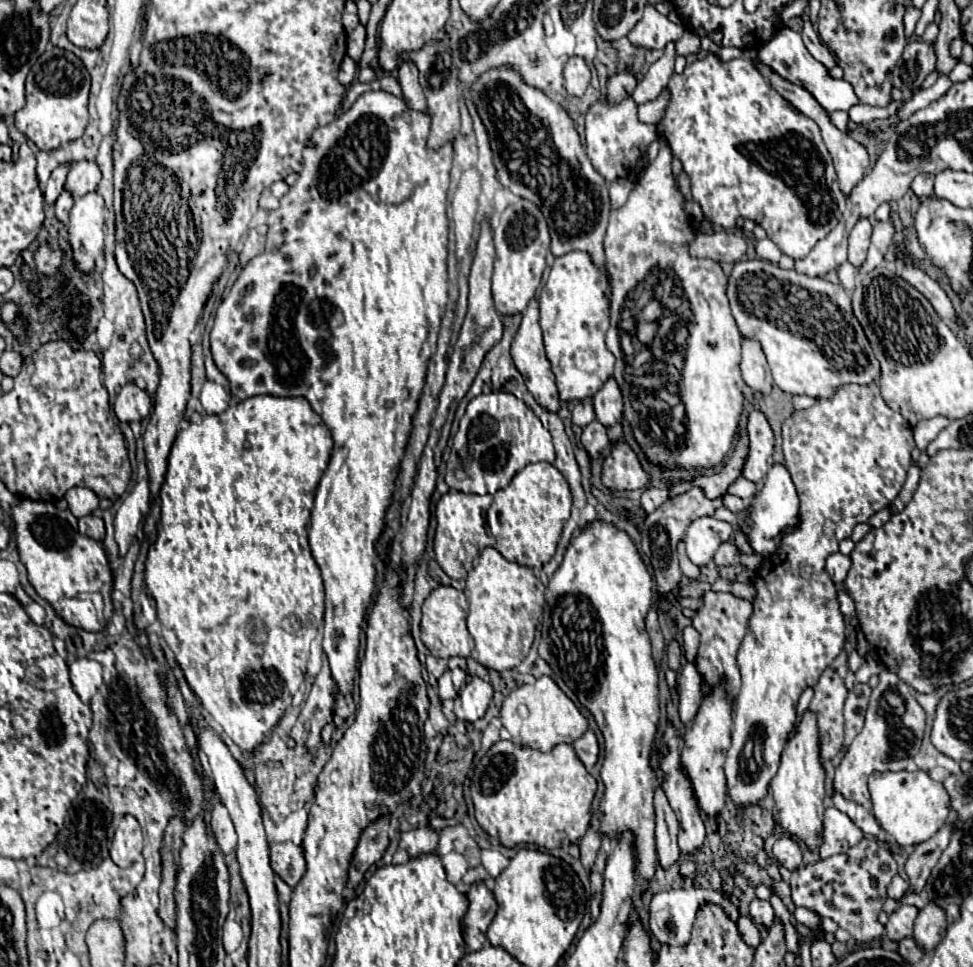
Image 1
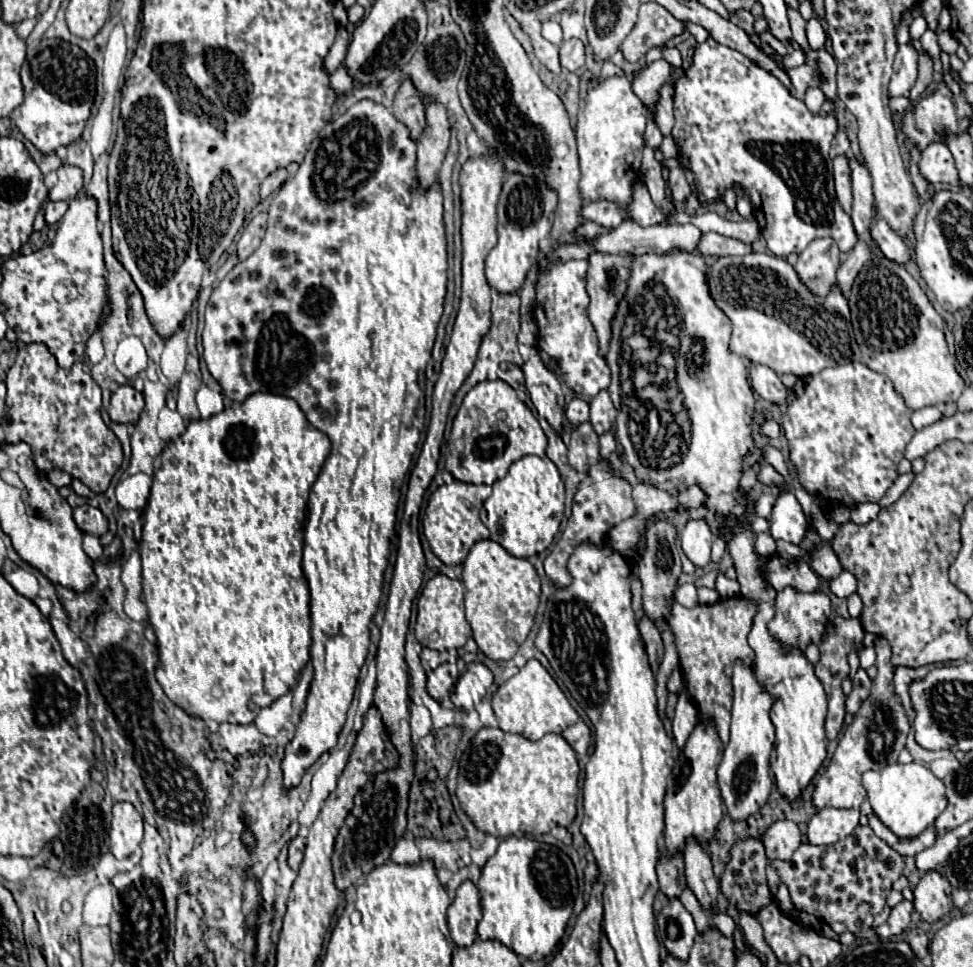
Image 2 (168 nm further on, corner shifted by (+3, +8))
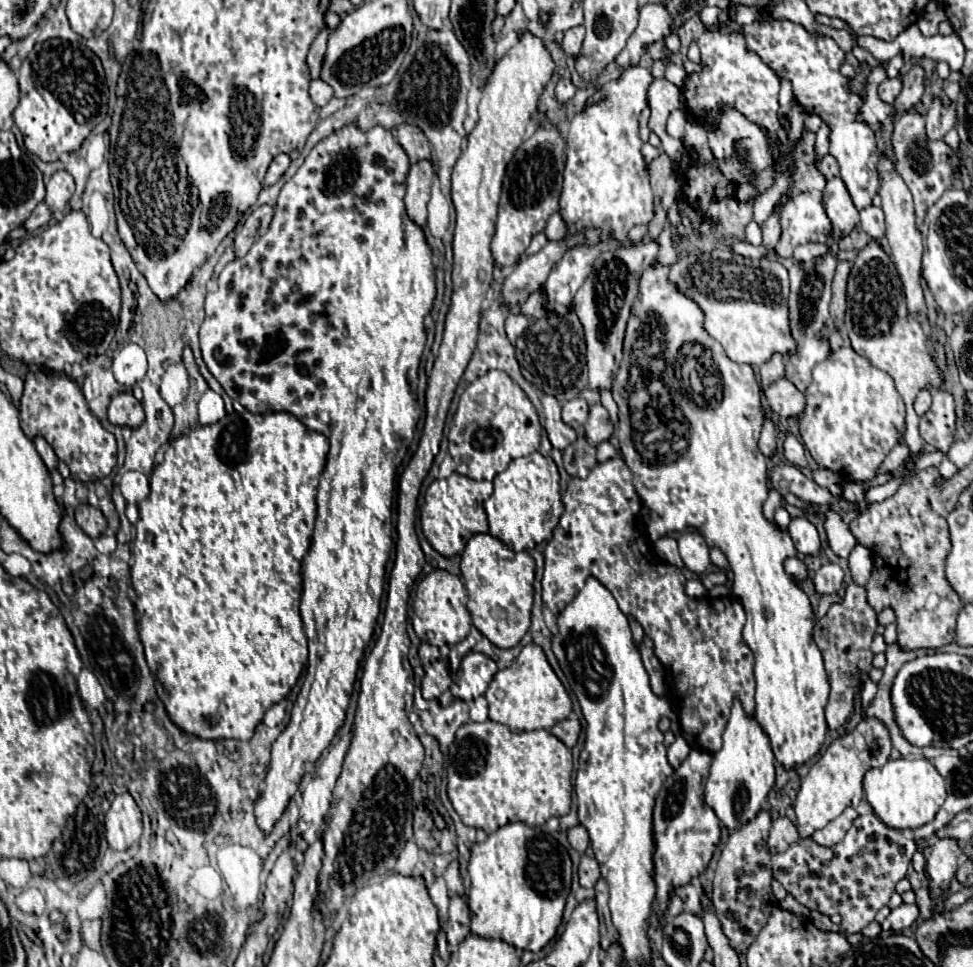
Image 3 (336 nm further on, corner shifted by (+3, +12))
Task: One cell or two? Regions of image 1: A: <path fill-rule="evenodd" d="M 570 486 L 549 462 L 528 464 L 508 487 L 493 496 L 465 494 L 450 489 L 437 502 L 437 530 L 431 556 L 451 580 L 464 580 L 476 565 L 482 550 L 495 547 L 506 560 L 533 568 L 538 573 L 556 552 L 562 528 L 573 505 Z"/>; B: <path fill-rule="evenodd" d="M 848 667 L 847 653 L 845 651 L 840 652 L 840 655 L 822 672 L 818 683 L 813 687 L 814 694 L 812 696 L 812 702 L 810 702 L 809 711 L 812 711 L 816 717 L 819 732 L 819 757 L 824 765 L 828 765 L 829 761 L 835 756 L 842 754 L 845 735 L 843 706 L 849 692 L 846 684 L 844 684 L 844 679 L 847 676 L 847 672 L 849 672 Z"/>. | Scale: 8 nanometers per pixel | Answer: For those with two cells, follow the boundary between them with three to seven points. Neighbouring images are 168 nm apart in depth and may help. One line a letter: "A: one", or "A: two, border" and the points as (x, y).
A: two, border (493, 496), (485, 515), (485, 524), (488, 532), (494, 538), (495, 546)
B: one

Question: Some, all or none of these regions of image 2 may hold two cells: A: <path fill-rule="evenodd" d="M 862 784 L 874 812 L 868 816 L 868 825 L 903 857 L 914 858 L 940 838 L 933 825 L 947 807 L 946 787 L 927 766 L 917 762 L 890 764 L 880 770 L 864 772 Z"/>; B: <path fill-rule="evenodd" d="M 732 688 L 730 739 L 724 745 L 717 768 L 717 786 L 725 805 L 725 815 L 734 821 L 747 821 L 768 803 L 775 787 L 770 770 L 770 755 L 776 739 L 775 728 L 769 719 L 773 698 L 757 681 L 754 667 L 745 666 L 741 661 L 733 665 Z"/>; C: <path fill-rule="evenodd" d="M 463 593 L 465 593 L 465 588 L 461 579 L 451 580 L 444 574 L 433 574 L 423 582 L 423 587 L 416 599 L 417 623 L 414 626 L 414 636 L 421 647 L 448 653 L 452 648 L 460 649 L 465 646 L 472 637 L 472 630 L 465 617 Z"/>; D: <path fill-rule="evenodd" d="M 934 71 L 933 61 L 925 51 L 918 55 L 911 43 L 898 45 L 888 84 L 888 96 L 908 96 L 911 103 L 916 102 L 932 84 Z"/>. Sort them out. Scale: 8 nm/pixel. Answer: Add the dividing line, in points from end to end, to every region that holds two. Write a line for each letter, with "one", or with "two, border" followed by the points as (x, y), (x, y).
A: two, border (874, 814), (884, 825), (900, 837), (911, 837), (930, 826), (932, 827)
B: one
C: one
D: two, border (920, 55), (917, 59), (915, 81), (908, 95)

